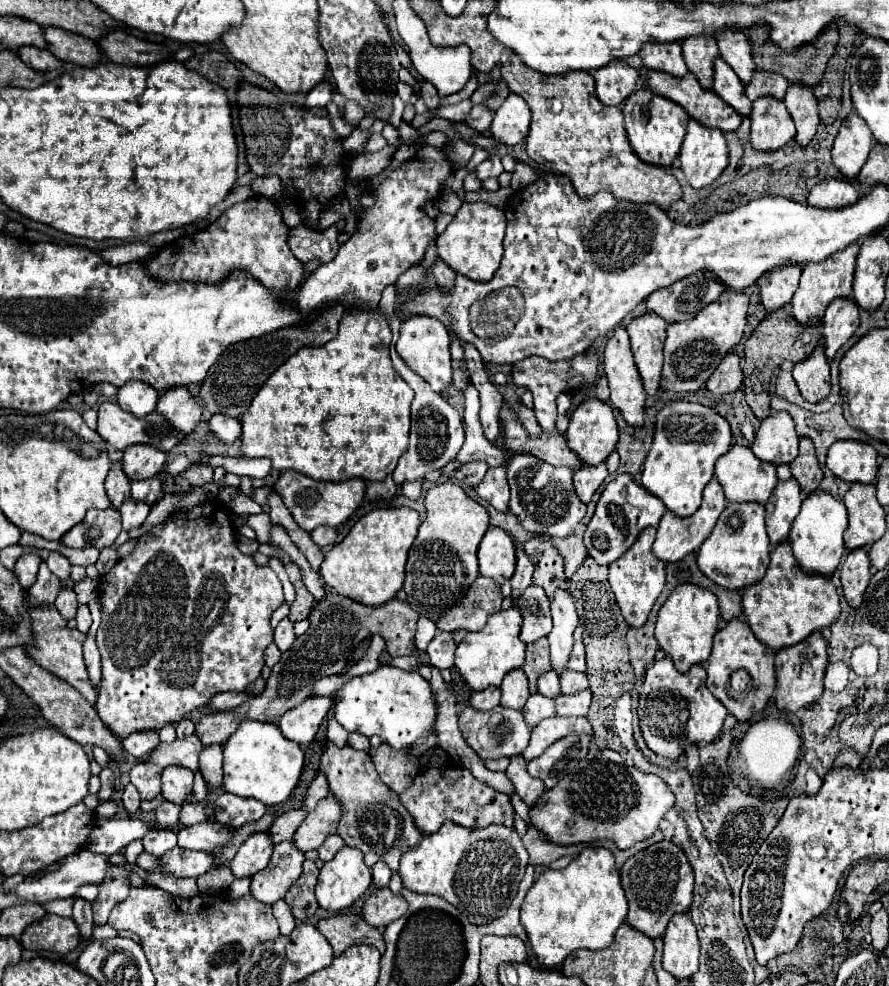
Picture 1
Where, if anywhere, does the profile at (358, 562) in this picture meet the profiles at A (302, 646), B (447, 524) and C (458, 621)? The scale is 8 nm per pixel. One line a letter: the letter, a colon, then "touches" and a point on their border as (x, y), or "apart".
A: touches (356, 600)
B: touches (407, 554)
C: apart

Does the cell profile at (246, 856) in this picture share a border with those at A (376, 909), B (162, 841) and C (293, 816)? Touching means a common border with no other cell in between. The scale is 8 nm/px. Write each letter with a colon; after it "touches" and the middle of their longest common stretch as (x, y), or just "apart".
A: apart
B: apart
C: touches (270, 837)

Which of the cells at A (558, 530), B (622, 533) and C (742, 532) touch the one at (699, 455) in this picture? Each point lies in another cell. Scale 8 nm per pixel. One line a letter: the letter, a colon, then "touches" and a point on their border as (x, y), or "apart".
A: apart
B: touches (654, 495)
C: apart

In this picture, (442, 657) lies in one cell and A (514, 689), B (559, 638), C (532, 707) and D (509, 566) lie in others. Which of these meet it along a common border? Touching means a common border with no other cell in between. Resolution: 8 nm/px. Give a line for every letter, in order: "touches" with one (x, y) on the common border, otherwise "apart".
A: apart
B: apart
C: apart
D: apart

